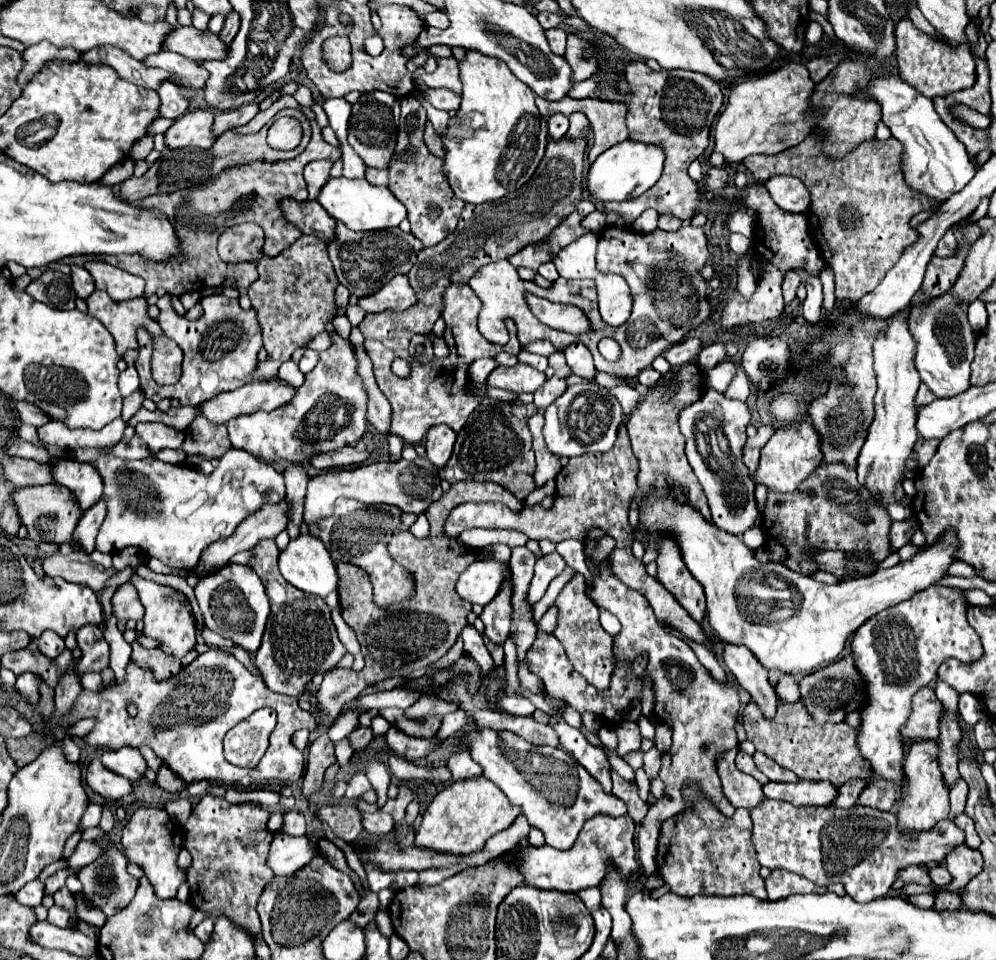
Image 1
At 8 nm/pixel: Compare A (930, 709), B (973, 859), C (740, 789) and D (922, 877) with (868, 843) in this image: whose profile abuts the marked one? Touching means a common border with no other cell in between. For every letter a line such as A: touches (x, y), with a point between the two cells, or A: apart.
A: apart
B: touches (950, 850)
C: touches (757, 805)
D: touches (907, 867)

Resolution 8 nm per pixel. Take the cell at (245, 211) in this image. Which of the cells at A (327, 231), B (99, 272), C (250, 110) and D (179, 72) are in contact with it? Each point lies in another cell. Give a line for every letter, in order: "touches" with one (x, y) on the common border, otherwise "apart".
A: touches (285, 217)
B: touches (120, 268)
C: touches (248, 122)
D: apart

